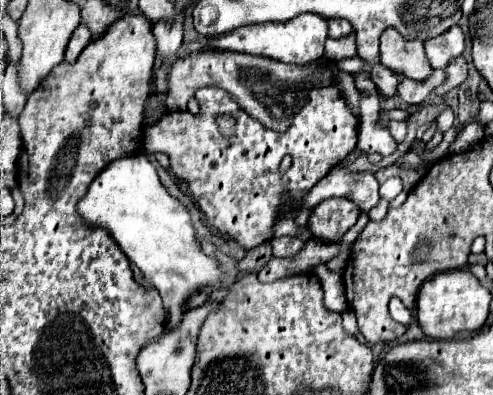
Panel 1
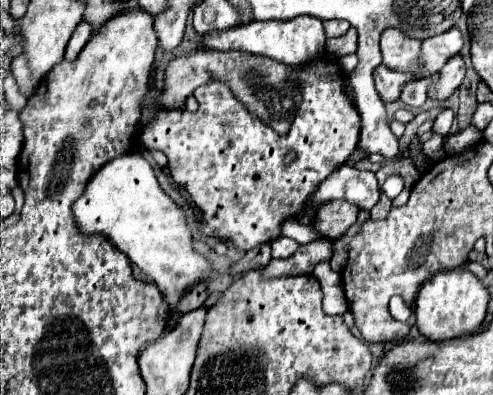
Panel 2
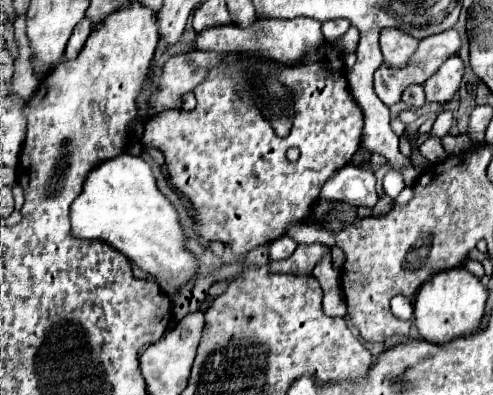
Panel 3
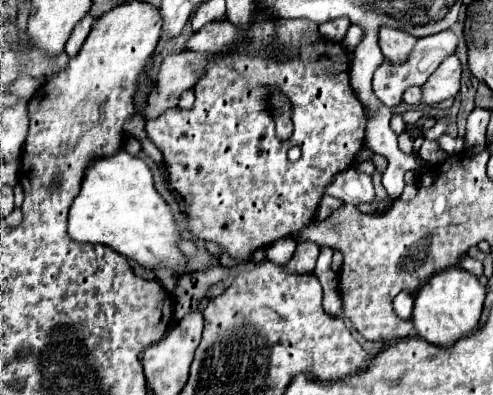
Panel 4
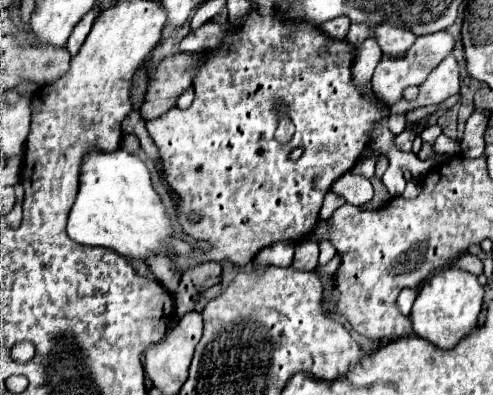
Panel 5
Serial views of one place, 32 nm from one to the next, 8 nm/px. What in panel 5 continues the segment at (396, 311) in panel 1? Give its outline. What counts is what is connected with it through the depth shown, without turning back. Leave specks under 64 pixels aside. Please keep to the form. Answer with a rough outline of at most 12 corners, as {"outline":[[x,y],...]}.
{"outline":[[402,290],[396,300],[402,316],[410,316],[418,290]]}

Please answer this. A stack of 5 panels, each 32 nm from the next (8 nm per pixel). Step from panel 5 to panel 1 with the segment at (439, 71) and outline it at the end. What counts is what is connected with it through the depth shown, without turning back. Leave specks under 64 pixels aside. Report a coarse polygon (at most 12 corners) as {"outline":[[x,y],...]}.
{"outline":[[462,56],[446,68],[446,82],[436,94],[446,94],[468,78],[468,64]]}

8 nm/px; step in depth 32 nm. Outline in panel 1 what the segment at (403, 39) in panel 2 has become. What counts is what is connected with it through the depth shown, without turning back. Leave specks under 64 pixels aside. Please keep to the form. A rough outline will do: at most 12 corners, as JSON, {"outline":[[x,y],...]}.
{"outline":[[394,28],[380,36],[380,64],[416,82],[434,74],[424,44]]}

